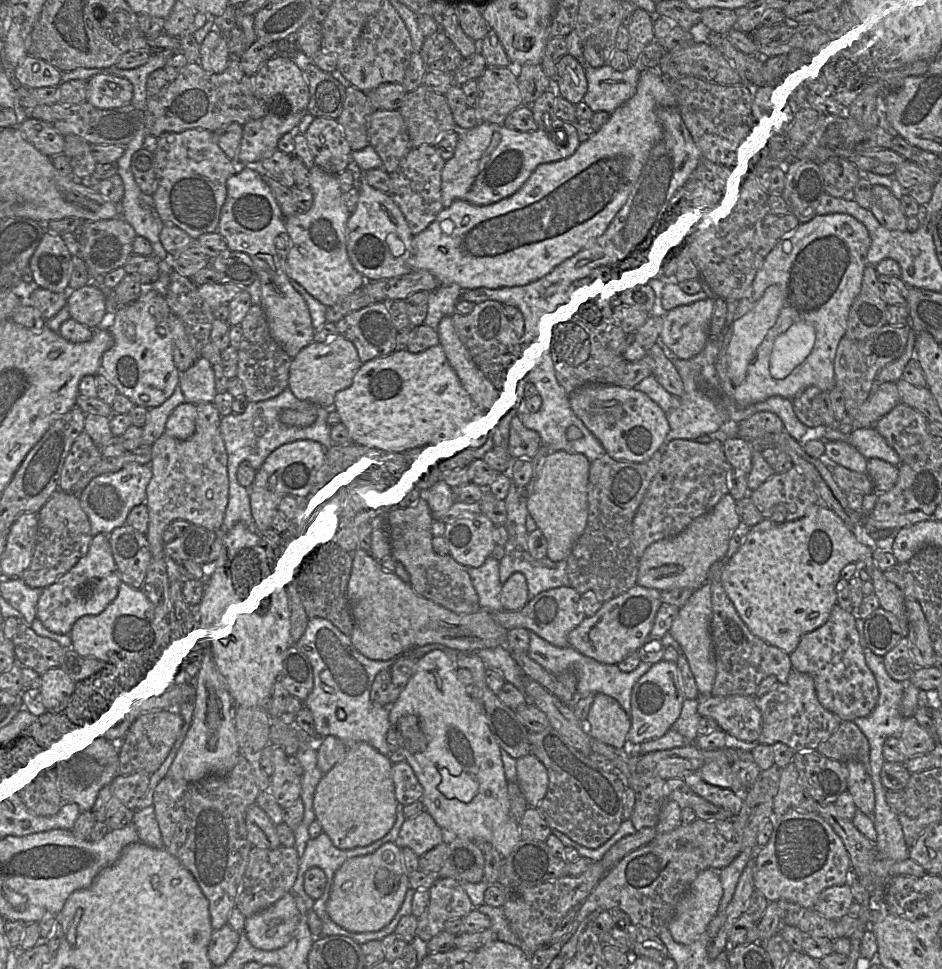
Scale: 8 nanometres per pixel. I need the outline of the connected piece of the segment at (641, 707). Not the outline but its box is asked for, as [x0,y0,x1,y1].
[627,660,685,744]

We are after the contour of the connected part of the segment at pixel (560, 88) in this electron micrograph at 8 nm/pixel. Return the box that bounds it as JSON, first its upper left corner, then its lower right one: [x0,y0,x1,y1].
[554,54,588,105]

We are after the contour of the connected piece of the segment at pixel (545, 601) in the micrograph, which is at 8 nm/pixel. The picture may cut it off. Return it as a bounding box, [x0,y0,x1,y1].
[488,586,587,647]

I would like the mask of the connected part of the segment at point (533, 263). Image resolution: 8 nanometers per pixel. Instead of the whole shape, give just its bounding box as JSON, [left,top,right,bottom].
[407,69,680,289]

